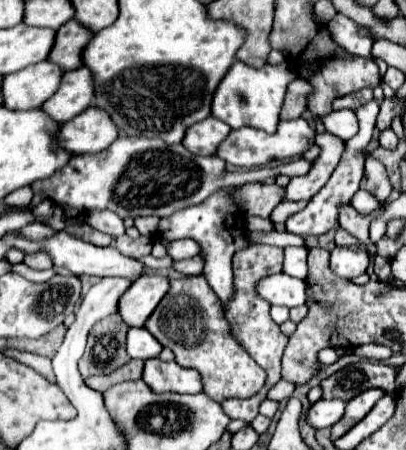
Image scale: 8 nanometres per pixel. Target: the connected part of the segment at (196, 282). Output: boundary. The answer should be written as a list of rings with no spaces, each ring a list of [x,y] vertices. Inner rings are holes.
[[[203,276],[171,280],[171,290],[149,316],[145,328],[165,348],[173,350],[177,364],[201,374],[203,392],[215,402],[223,402],[225,398],[249,398],[265,384],[265,370],[243,354],[237,340],[229,336],[229,324],[221,318],[221,300],[213,294]]]

